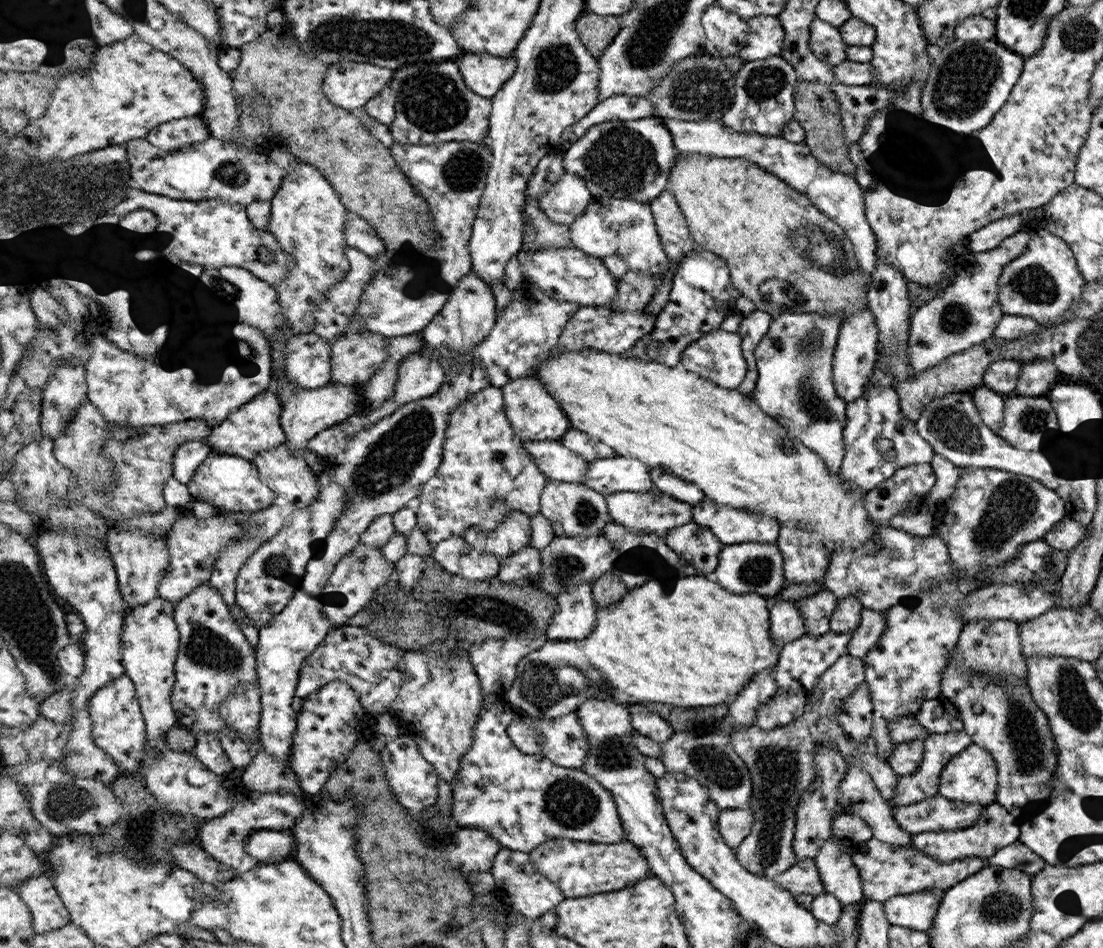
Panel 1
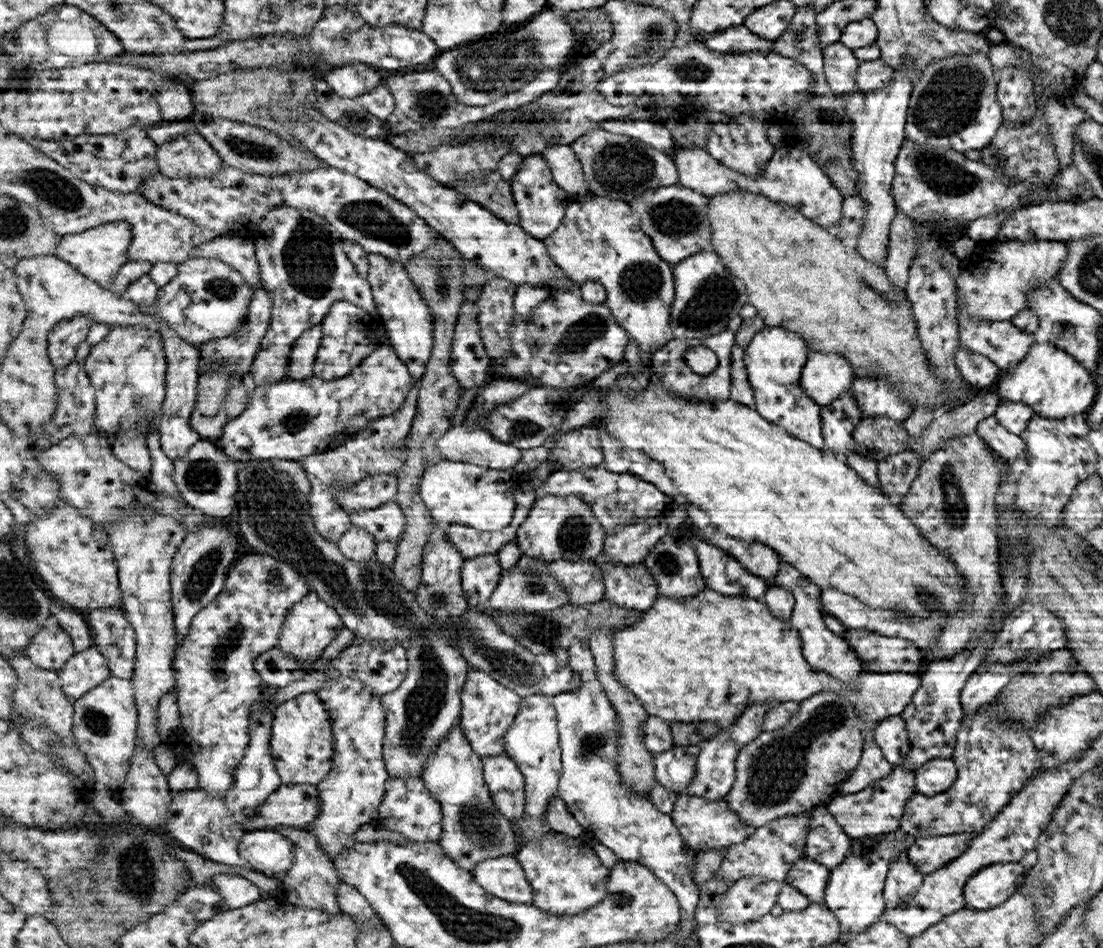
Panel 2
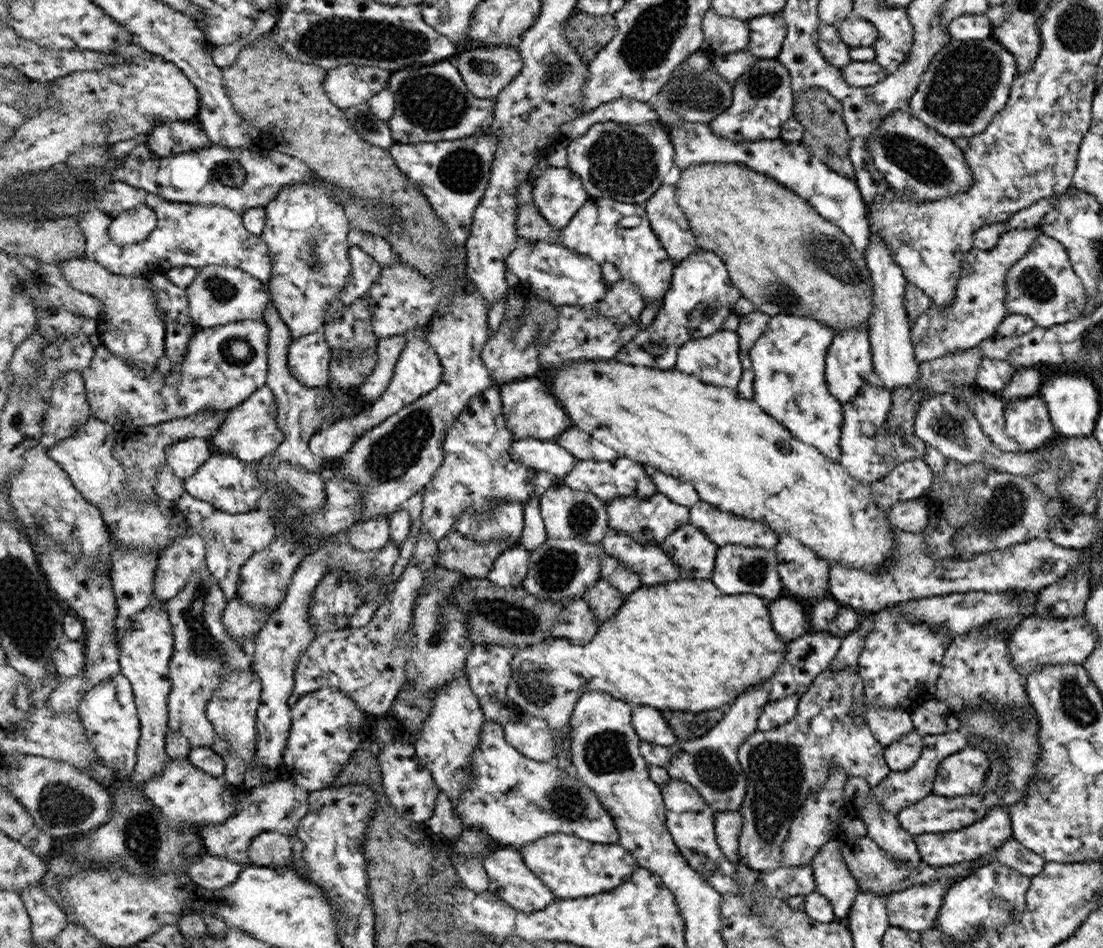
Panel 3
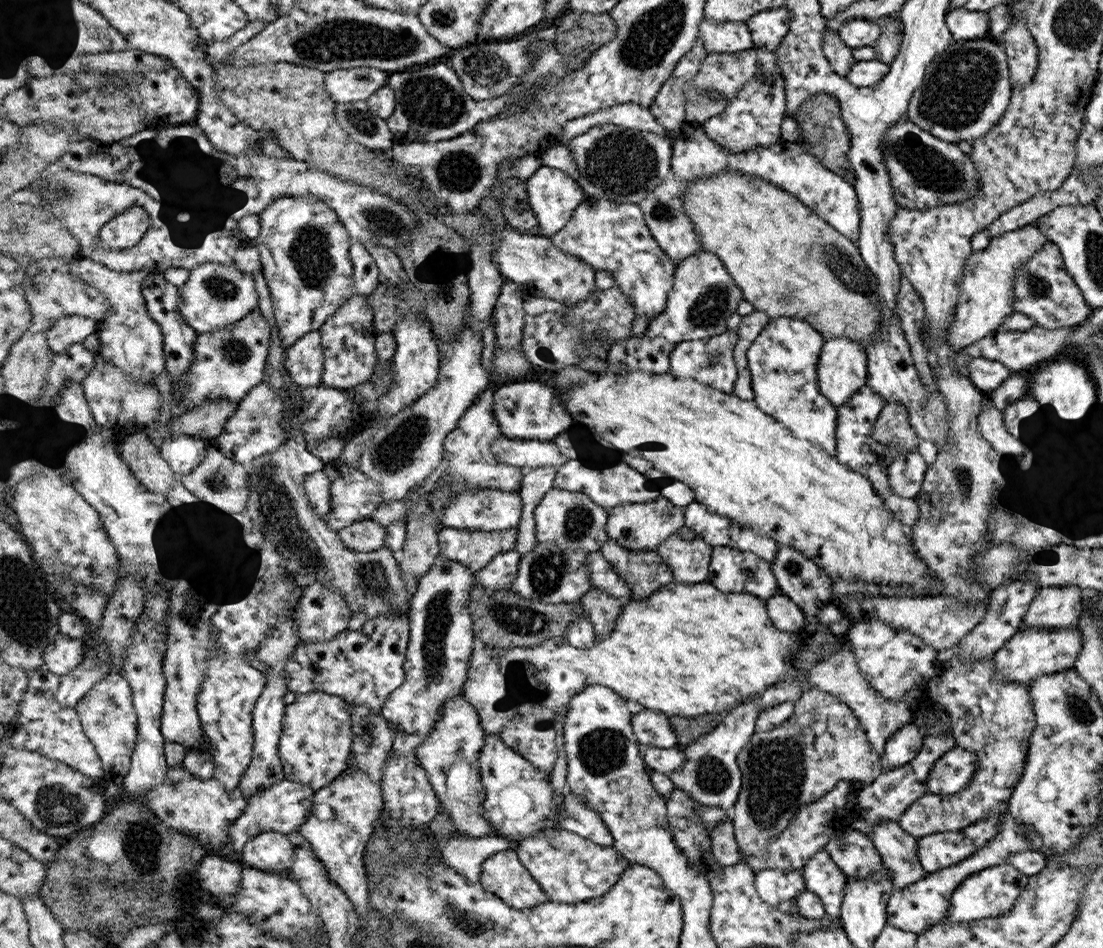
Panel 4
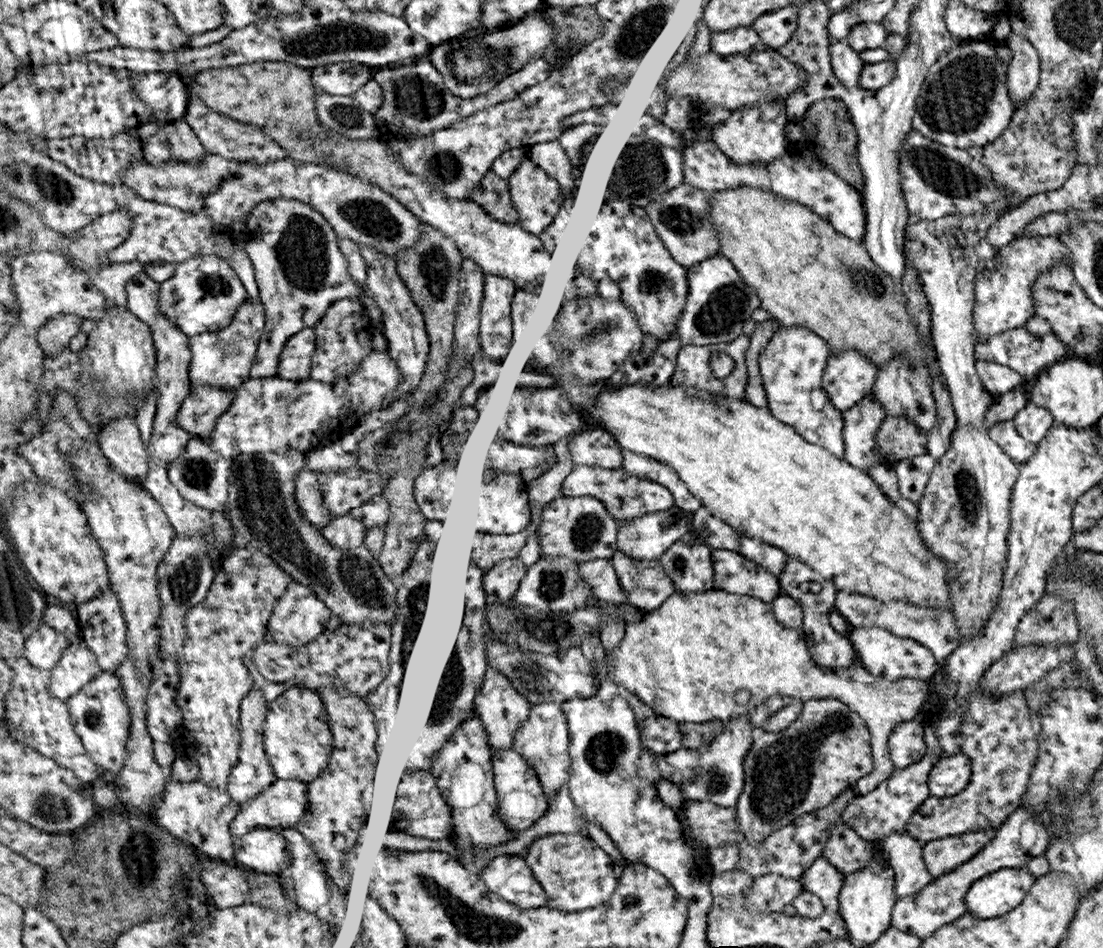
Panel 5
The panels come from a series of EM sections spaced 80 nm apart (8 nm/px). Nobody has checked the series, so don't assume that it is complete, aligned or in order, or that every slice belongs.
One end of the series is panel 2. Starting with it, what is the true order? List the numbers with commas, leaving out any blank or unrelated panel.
2, 5, 4, 3, 1

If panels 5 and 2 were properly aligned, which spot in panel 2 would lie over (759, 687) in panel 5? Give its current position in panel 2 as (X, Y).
(753, 685)

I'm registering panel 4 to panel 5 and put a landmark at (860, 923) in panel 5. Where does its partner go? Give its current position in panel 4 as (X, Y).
(853, 920)

